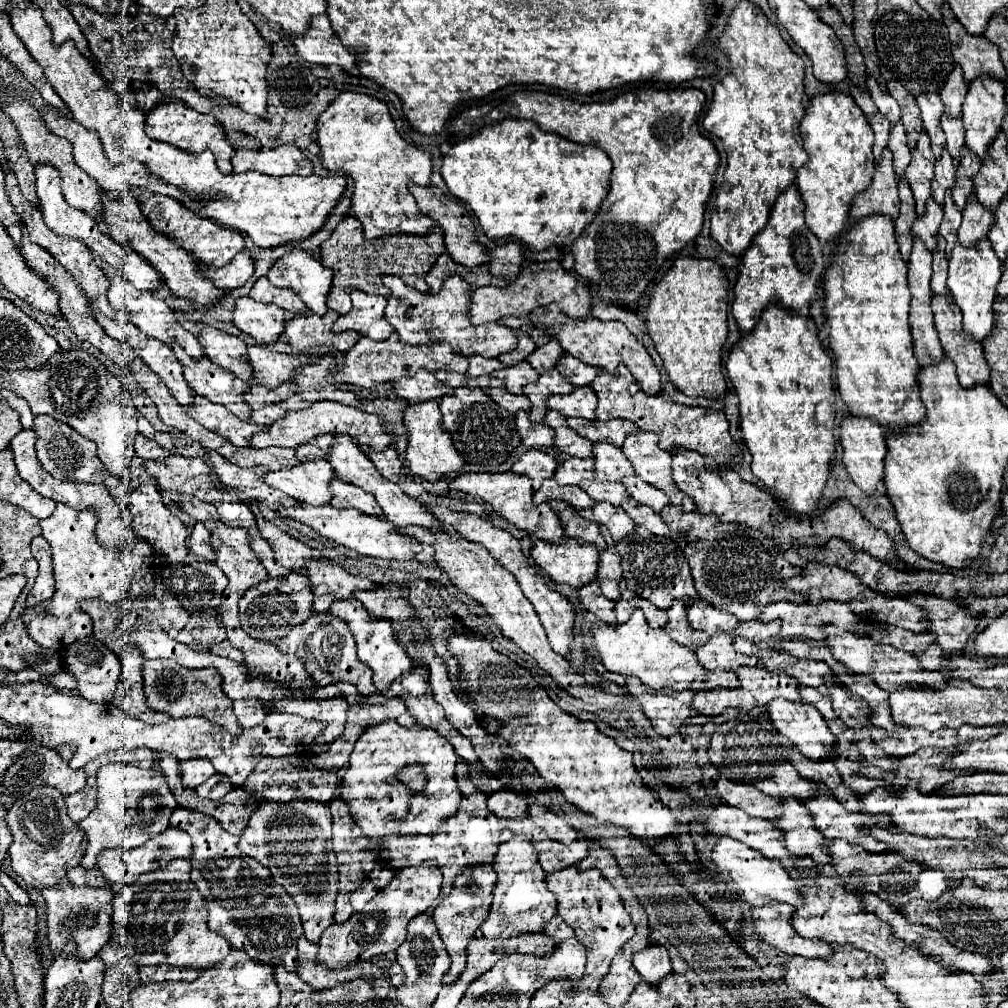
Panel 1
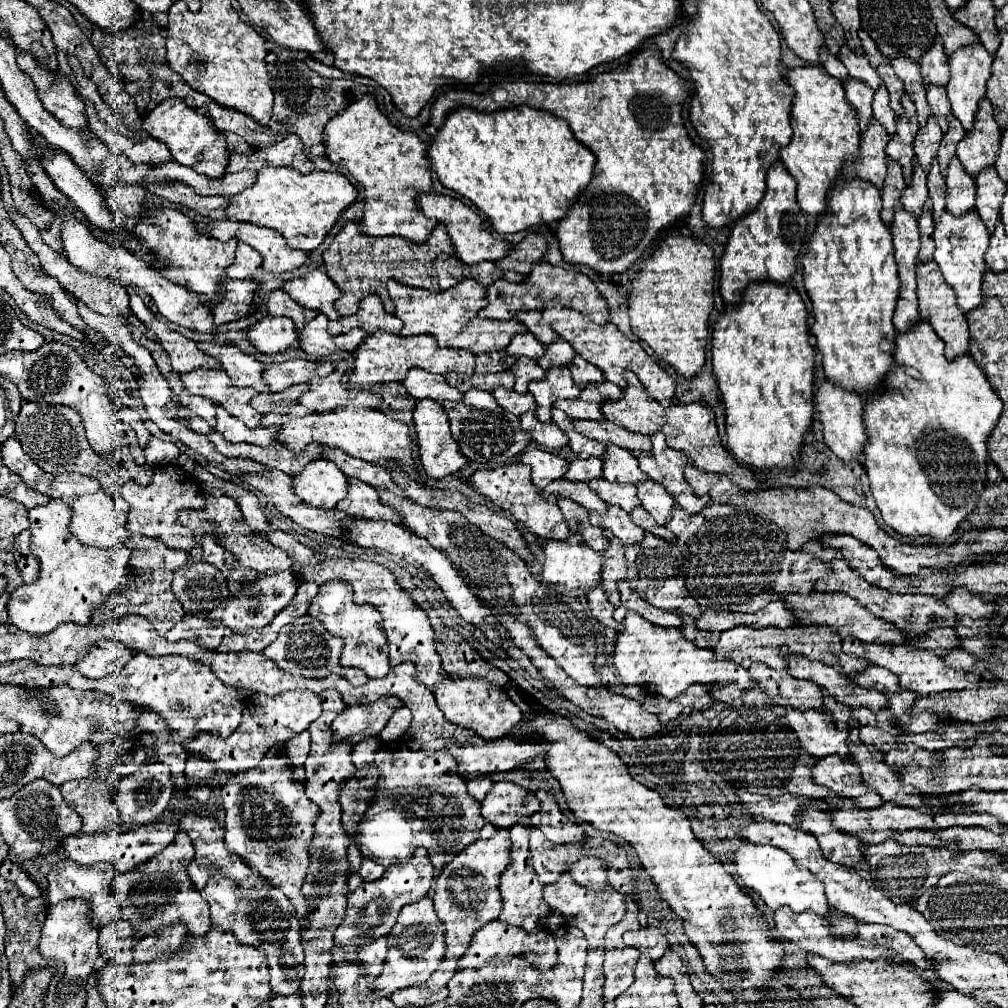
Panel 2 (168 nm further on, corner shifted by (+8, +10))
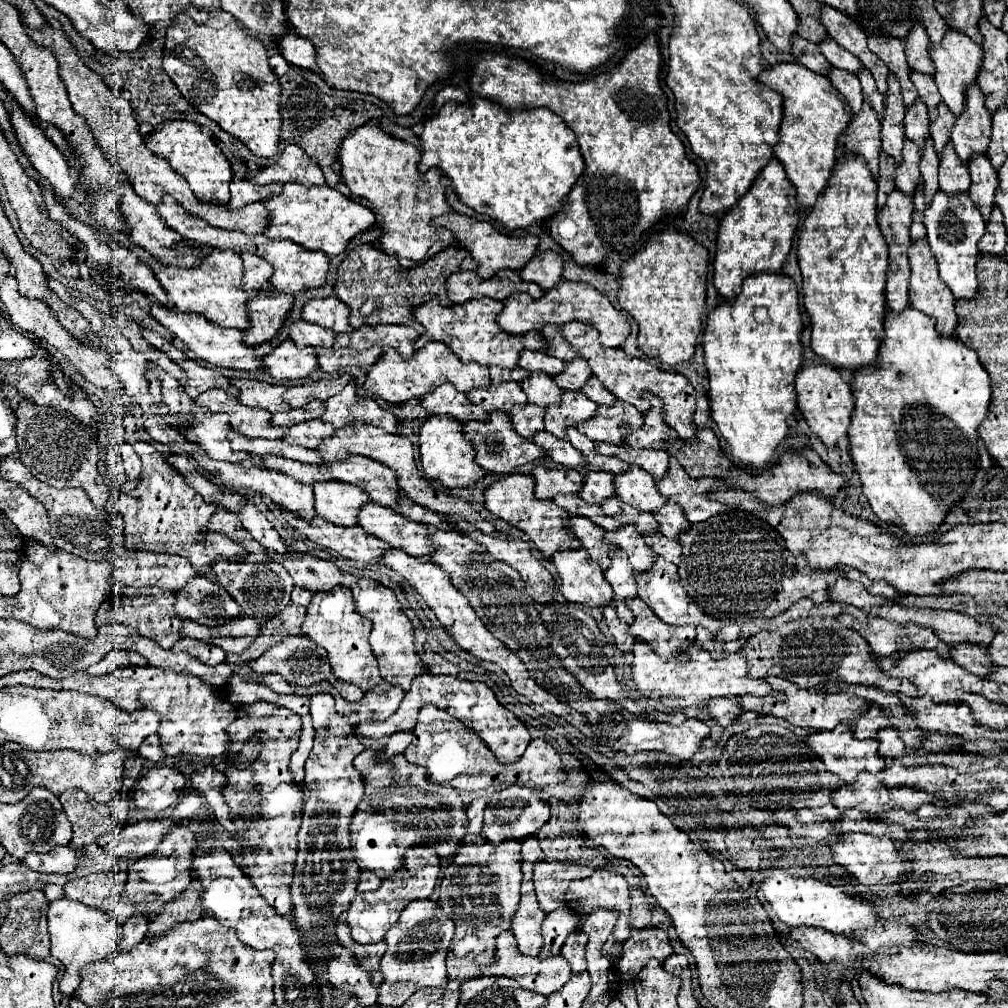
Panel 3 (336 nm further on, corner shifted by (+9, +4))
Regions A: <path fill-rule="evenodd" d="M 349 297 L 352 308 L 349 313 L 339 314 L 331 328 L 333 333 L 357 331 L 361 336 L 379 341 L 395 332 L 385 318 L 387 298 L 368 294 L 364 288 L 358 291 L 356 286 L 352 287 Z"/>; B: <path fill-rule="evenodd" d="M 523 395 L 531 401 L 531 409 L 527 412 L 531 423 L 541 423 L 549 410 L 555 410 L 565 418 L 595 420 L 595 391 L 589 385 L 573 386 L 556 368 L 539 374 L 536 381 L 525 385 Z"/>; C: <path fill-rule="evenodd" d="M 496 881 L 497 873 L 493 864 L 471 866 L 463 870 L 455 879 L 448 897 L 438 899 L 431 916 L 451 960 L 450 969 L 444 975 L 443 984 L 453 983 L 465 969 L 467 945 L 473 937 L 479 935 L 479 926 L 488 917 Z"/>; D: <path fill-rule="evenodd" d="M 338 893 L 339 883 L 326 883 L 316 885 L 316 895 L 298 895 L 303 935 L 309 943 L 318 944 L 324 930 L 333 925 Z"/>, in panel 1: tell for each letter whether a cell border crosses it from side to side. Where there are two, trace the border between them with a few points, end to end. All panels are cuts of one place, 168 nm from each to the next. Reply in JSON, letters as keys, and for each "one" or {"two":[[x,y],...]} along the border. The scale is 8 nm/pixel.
{"A":"one","B":{"two":[[575,388],[567,393],[550,395],[546,399],[548,410]]},"C":"one","D":"one"}

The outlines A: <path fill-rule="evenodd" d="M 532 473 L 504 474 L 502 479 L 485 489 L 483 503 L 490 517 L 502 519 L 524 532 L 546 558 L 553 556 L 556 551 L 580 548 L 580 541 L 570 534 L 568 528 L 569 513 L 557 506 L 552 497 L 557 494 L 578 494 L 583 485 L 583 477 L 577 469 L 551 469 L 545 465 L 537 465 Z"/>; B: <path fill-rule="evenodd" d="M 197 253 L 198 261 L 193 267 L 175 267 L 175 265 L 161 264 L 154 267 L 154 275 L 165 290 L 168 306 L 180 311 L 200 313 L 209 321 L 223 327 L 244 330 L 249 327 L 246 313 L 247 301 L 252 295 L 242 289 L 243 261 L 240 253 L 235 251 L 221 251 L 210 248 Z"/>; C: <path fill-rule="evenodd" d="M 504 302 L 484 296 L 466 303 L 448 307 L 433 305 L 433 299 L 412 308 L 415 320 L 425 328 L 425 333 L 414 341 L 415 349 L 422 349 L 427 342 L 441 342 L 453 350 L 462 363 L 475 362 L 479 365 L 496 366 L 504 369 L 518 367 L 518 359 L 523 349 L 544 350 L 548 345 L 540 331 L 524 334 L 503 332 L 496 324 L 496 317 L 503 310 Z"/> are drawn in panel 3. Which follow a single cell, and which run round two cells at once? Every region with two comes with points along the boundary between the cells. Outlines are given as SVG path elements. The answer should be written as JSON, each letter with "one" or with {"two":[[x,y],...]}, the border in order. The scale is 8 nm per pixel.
{"A":{"two":[[532,475],[534,481],[533,493],[539,498],[551,499]]},"B":"one","C":"one"}

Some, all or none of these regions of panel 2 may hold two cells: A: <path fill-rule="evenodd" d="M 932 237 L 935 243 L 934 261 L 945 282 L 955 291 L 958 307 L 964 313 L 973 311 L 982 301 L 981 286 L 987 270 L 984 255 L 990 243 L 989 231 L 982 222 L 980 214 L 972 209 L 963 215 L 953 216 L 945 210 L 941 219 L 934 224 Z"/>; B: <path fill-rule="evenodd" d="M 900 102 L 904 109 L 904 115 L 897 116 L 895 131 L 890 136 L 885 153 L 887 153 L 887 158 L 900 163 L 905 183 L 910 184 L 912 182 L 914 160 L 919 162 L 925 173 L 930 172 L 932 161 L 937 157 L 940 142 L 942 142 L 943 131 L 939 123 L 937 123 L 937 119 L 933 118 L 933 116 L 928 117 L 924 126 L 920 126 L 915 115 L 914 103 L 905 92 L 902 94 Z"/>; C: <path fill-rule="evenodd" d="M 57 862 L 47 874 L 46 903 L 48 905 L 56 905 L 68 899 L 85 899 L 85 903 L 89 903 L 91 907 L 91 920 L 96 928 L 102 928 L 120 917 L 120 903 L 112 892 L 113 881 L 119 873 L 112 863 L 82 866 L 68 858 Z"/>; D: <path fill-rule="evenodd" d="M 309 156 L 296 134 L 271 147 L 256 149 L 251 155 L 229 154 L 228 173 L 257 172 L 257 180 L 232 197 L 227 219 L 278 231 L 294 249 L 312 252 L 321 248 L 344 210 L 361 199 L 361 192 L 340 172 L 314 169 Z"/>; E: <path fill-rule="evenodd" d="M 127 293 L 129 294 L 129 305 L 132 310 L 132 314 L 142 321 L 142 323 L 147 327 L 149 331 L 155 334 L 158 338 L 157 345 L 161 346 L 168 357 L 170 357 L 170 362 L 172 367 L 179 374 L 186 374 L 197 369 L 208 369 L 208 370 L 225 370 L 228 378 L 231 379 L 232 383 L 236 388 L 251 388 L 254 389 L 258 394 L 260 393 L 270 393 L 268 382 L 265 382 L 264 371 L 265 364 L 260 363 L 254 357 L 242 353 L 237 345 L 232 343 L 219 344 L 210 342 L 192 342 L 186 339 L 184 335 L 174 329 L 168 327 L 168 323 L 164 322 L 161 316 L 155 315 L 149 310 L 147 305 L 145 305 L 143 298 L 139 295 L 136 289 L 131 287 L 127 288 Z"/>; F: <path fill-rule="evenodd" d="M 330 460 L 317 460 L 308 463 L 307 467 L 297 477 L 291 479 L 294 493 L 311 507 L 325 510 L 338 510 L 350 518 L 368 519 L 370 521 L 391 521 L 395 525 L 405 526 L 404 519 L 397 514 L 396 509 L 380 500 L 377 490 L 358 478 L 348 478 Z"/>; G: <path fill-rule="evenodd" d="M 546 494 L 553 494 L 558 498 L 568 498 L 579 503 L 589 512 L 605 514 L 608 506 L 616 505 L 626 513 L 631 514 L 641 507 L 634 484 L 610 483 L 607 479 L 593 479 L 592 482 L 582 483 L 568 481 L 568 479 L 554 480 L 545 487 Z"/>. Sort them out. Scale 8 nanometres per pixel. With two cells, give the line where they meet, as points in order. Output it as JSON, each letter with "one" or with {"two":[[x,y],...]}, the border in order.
{"A":"one","B":{"two":[[921,126],[916,130],[912,142],[916,159]]},"C":"one","D":{"two":[[314,169],[303,173],[292,166],[264,166],[257,172]]},"E":{"two":[[197,343],[196,345],[215,358],[223,369]]},"F":{"two":[[349,479],[347,493],[335,506],[335,509]]},"G":{"two":[[587,483],[598,495],[609,505]]}}

